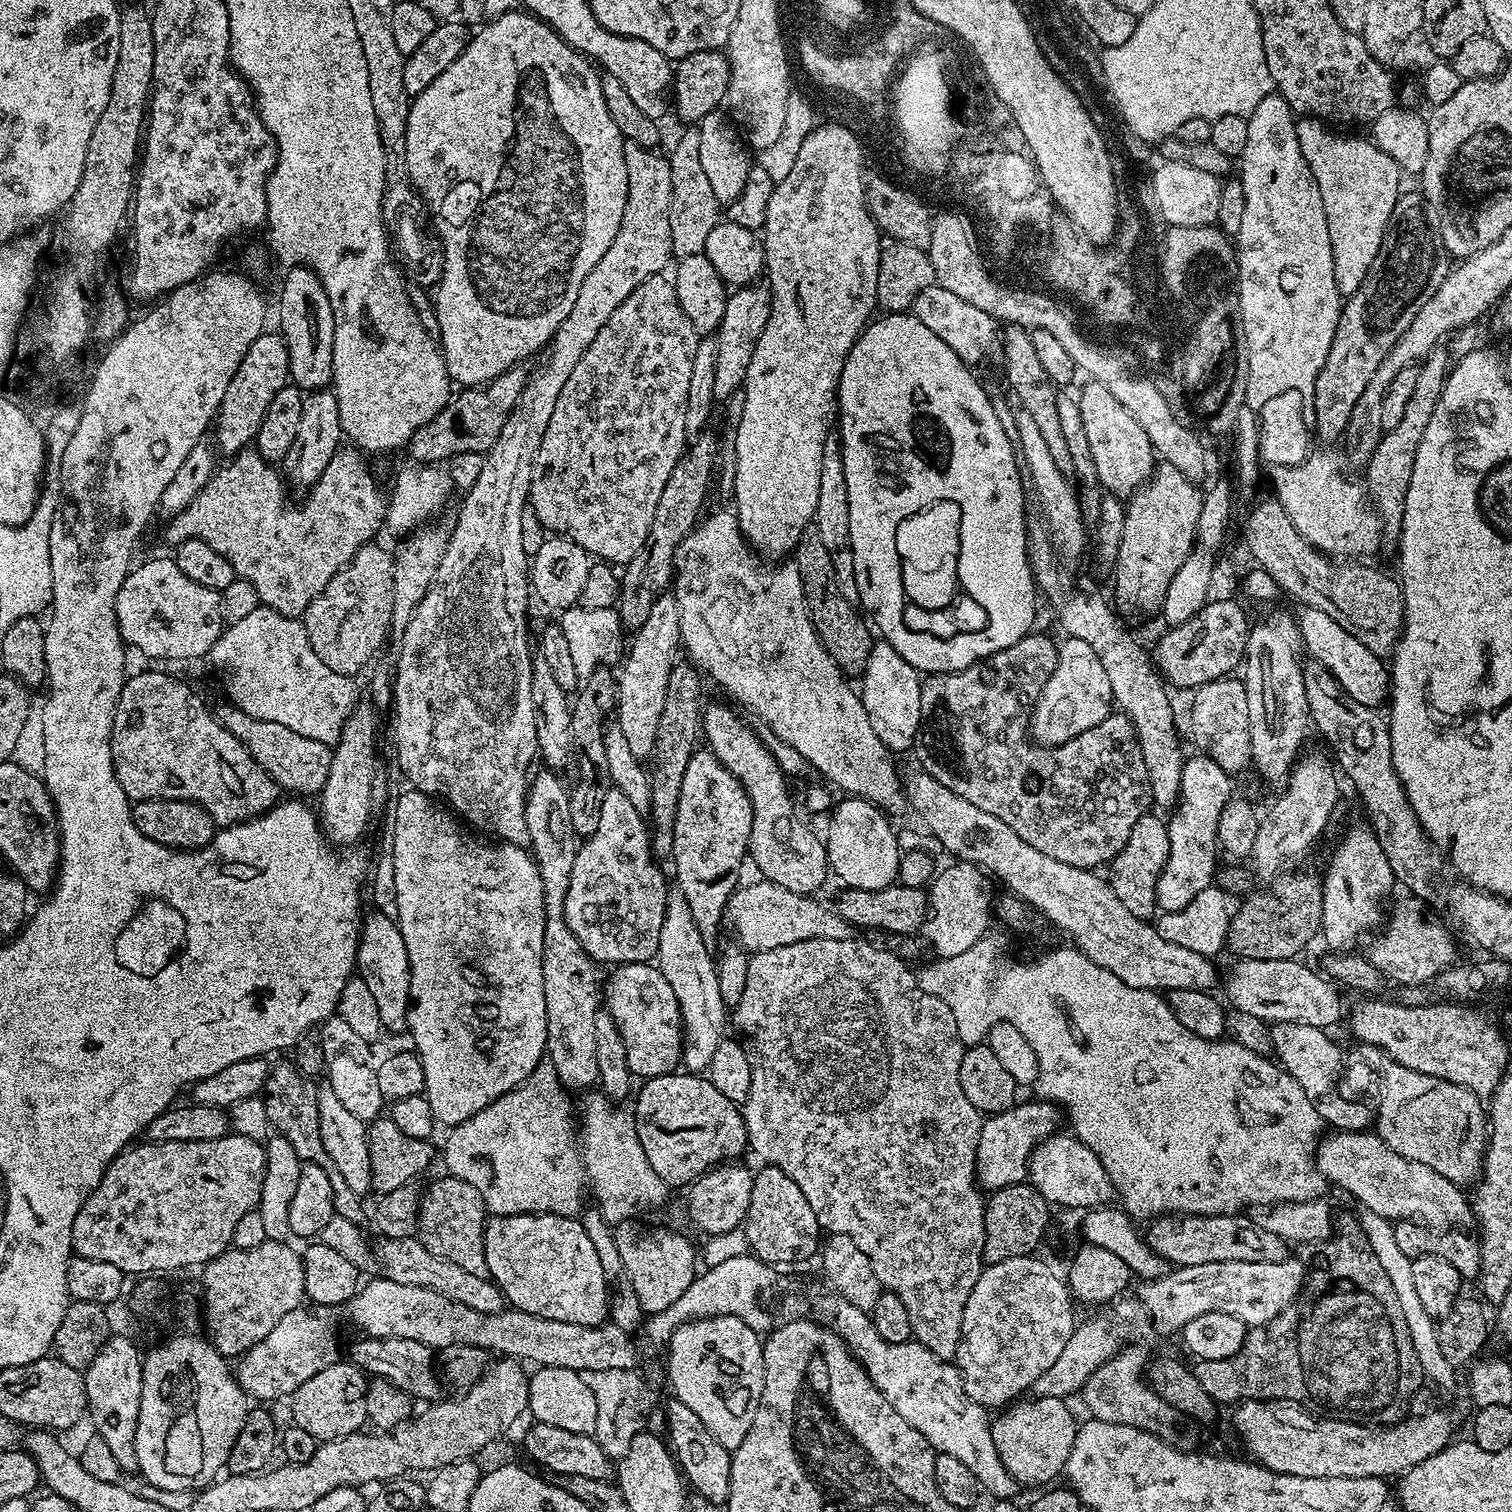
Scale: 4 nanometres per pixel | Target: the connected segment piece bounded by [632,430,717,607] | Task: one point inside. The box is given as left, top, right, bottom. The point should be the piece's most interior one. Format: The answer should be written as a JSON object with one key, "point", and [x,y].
{"point":[679,507]}

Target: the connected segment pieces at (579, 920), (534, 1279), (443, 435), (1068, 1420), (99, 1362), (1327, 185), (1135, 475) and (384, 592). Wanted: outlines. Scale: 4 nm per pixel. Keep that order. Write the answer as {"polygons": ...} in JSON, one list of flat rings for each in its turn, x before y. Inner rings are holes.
{"polygons":[[[609,787,609,792,605,796,601,795,598,800,598,826,583,841,577,852,572,856,572,869,570,870,569,886,566,890,566,898,564,899,564,917,570,926,570,930,574,934,574,938,578,938,578,942,582,942,582,950,586,950,586,954,592,957,593,961,599,962,601,965,612,964,611,966,619,966,622,964,646,964,655,961,658,944,662,938,662,926,666,914,668,913,668,902,670,899,670,891,668,892,668,884,670,888,670,880,664,877,664,872,659,868,657,861,654,859,652,851,652,841,650,839,650,828,646,826,645,817,640,816,634,805,626,798,618,787]],[[537,1214,535,1216,501,1216,487,1221,484,1234,484,1253,488,1273,499,1285,504,1299,509,1305,517,1308,517,1313,525,1316,537,1316,538,1318,550,1318,554,1322,566,1322,583,1328,601,1327,610,1316,610,1285,602,1274,602,1262,598,1262,598,1250,594,1250,594,1242,586,1234,583,1223,579,1219,570,1216,554,1216,551,1214]],[[517,366,502,373,487,386,465,387,461,396,459,393,441,412,434,414,432,420,427,420,411,434,412,456,416,459,413,461,436,466,447,462,454,454,487,453,494,446,503,424,519,400,519,394,523,392,525,375,525,369]],[[1039,1395,1033,1399,1021,1399,1013,1403,1007,1411,1000,1414,1005,1416,991,1421,992,1437,998,1454,1008,1472,1022,1482,1058,1472,1066,1462,1078,1427,1078,1420,1072,1417,1072,1412,1064,1405,1066,1403,1063,1399]],[[113,1335,104,1349,84,1372,84,1385,88,1398,90,1420,97,1433,109,1443,114,1458,118,1458,125,1473,137,1471,136,1431,142,1402,143,1359,141,1349,132,1340]],[[1300,118,1296,122,1299,146,1314,178,1318,182,1318,190,1322,194,1322,206,1326,210,1326,220,1330,230,1330,246,1334,258,1334,282,1341,297,1353,296,1362,286,1374,258,1378,254,1378,246,1382,246,1384,231,1388,225,1388,216,1394,210,1401,197,1400,168,1382,150,1378,150,1369,139,1359,140,1356,136,1335,136,1331,127,1323,120]],[[1088,382,1078,392,1078,399,1082,410,1082,426,1086,426,1086,439,1100,488,1109,496,1131,497,1138,486,1148,484,1158,463,1150,438,1137,428,1132,422,1130,410,1122,406,1122,402,1118,402,1118,398,1114,398,1114,394,1106,390,1106,386]],[[376,542,364,544,352,555,325,586,310,602,310,606,302,614,302,623,310,638,310,646,330,670,341,672,344,676,352,676,372,656,372,627,384,607,388,608,392,589,393,557,384,548,379,548]]]}

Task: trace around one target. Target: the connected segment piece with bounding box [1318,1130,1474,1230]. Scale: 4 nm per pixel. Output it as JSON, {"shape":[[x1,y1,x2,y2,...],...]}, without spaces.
{"shape":[[1368,1130,1359,1132,1337,1131,1328,1141,1325,1139,1318,1148,1318,1163,1320,1172,1323,1173,1325,1181,1337,1184,1350,1192,1367,1211,1382,1214,1387,1220,1399,1222,1401,1220,1412,1220,1416,1224,1422,1224,1425,1228,1433,1230,1468,1230,1473,1227,1474,1213,1469,1197,1464,1197,1465,1189,1459,1184,1450,1182,1450,1178,1442,1178,1430,1166,1422,1166,1422,1162,1414,1162,1394,1154,1382,1142,1379,1136]]}

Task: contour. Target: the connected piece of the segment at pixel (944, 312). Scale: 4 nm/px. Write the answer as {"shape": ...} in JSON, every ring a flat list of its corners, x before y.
{"shape":[[932,282,922,289,910,312,918,318,918,322,922,322,922,326,938,334,938,338,942,338,942,342,946,342,946,346,950,346,950,350,954,350,954,354,958,354,960,361,969,368,976,370,987,360,996,360,999,356,1001,359,1002,328,998,321,986,314,986,310,978,310,978,306,970,306,970,302,950,294,941,284]]}

